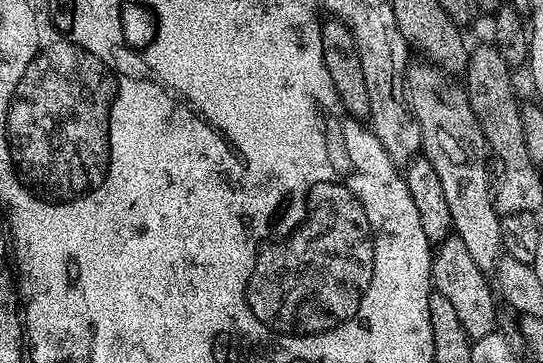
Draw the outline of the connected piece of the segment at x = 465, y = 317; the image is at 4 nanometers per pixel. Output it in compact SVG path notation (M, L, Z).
M450 235L444 241L435 246L432 258L432 283L435 292L440 293L446 299L450 299L450 304L458 314L458 319L466 327L469 337L475 339L482 335L490 335L497 332L496 325L496 299L497 294L488 286L485 270L480 268L478 263L474 263L466 243L455 235Z

